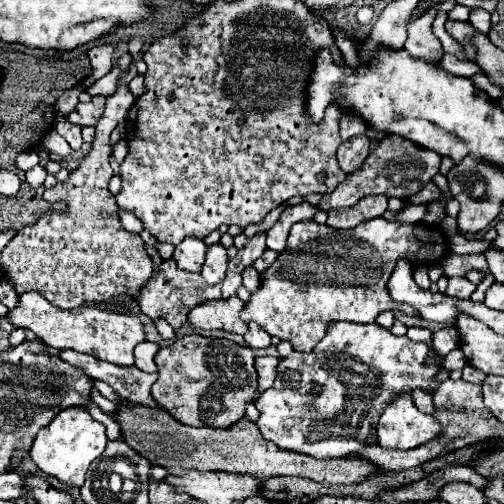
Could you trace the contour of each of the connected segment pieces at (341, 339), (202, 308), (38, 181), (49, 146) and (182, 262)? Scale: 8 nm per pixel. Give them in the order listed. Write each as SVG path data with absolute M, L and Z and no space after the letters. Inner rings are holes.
M332 324L332 328L328 328L328 336L316 344L312 352L292 352L278 364L278 378L274 386L262 392L256 402L256 408L260 410L256 426L262 436L280 450L306 454L318 460L356 456L364 446L376 444L376 426L386 404L416 388L426 394L436 392L440 382L434 378L442 370L442 360L444 356L430 350L428 344L412 342L408 336L394 336L378 324ZM428 356L434 356L434 362L428 362Z
M232 296L232 300L212 300L208 304L200 304L192 308L192 312L188 314L188 322L194 328L246 334L248 324L240 318L242 308L244 302L238 296Z
M32 168L32 170L28 170L26 172L26 182L36 190L38 186L42 186L42 182L46 180L46 170L44 168Z
M50 130L46 136L44 136L44 140L42 140L42 144L44 144L44 148L46 150L50 150L50 152L56 152L58 156L68 156L70 152L72 152L72 148L68 146L68 142L56 132L56 130Z
M186 236L174 250L174 260L182 270L200 272L206 258L206 244L196 236Z

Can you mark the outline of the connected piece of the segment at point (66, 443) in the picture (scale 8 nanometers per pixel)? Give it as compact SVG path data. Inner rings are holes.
M68 408L60 412L48 428L42 428L36 438L34 446L30 450L32 462L38 466L40 472L58 478L70 488L80 488L84 484L84 476L90 468L90 464L104 452L106 448L106 426L96 422L86 410L82 408Z

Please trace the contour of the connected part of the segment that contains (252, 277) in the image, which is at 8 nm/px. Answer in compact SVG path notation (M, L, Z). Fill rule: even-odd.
M248 268L248 272L244 272L244 286L250 294L260 288L260 274L254 268Z

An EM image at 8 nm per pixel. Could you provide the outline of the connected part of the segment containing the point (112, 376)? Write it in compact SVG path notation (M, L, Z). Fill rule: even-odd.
M46 348L50 354L86 370L94 380L102 380L106 384L110 384L122 398L126 398L132 404L142 404L146 408L156 408L156 400L150 394L150 388L154 384L154 380L158 378L156 374L146 374L142 370L138 370L136 366L132 368L122 368L122 366L114 366L108 362L102 362L94 356L88 354L78 354L78 352L52 352L52 348Z

